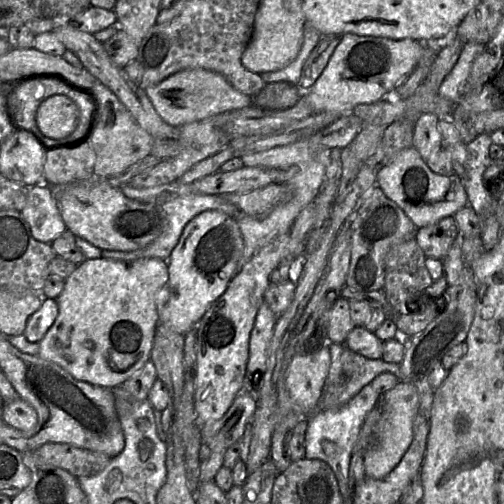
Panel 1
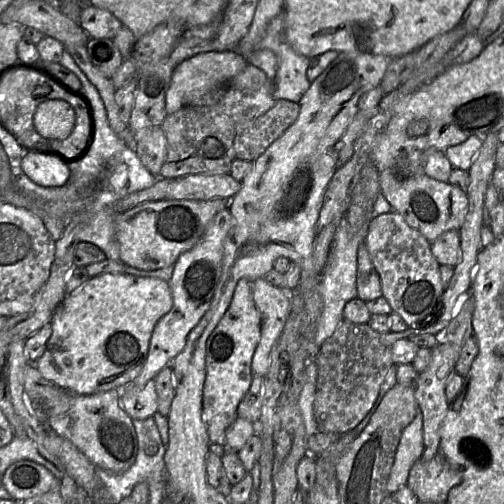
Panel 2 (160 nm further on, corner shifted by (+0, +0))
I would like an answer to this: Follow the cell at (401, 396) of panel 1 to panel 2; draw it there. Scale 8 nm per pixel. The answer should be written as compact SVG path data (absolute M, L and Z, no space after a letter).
M418 408L413 421L404 429L387 482L389 495L406 485L409 472L424 450L422 414Z

